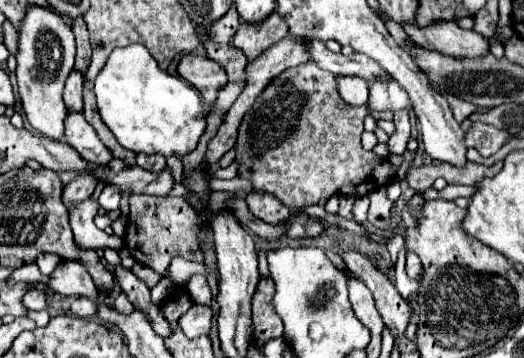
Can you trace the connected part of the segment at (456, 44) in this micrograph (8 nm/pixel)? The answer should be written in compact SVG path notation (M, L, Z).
M455 21L433 23L431 27L419 29L415 23L403 25L409 37L429 51L437 51L453 59L477 59L489 55L489 41L475 31L461 29Z

